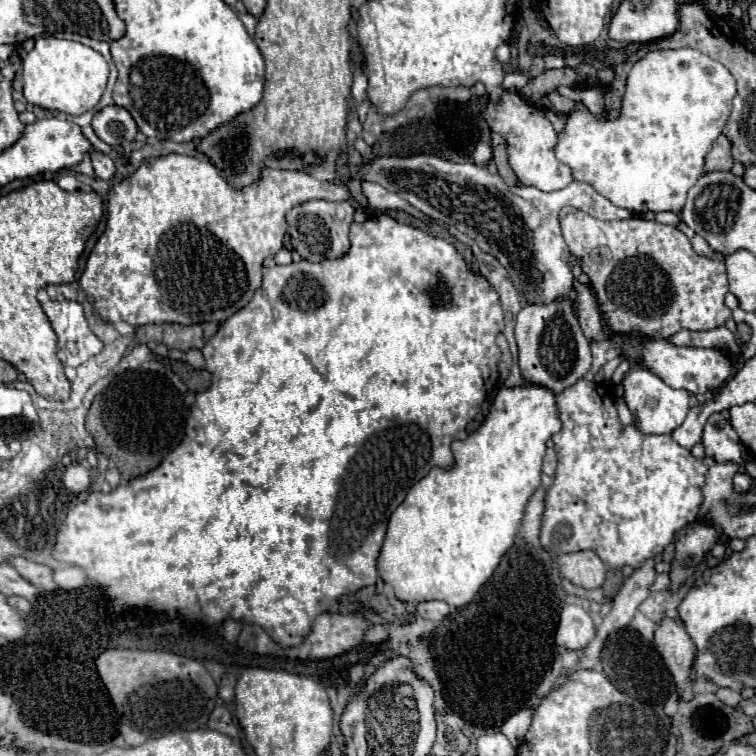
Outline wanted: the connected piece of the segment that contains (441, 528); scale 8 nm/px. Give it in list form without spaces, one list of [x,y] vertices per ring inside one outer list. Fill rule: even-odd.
[[[524,384],[518,388],[502,388],[496,394],[484,424],[466,440],[452,442],[454,466],[446,470],[432,468],[410,488],[404,502],[390,516],[378,558],[378,572],[382,580],[394,588],[398,600],[412,604],[444,600],[452,608],[462,608],[476,598],[522,532],[526,504],[540,486],[546,442],[560,426],[556,396],[546,388]]]

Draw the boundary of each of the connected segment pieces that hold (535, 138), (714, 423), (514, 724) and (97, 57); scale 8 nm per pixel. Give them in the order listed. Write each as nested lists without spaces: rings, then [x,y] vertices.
[[[504,92],[498,102],[488,102],[480,110],[480,116],[488,122],[492,132],[500,134],[506,140],[508,162],[520,184],[540,188],[542,192],[556,192],[572,182],[572,170],[560,164],[560,160],[556,160],[554,148],[558,134],[540,106],[524,100],[518,92]]]
[[[712,414],[708,418],[702,434],[702,444],[706,456],[714,458],[716,462],[742,462],[740,438],[724,414]]]
[[[524,708],[524,710],[518,710],[514,716],[510,716],[506,720],[506,724],[502,726],[502,732],[508,736],[508,740],[512,744],[522,744],[530,724],[532,724],[532,716],[534,716],[534,708]]]
[[[38,38],[34,50],[22,60],[24,66],[24,98],[40,108],[64,114],[84,114],[92,110],[108,83],[108,64],[96,50],[60,38]]]

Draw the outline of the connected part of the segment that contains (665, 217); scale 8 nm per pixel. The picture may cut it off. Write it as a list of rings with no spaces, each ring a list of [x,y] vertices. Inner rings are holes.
[[[651,211],[645,212],[642,216],[647,220],[655,220],[663,224],[669,224],[673,226],[678,226],[681,223],[681,218],[679,218],[678,214],[673,212],[660,212],[654,213]]]

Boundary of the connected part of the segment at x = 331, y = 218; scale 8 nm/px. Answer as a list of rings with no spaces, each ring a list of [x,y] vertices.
[[[310,200],[294,206],[288,216],[288,234],[292,238],[294,250],[308,262],[320,262],[330,258],[340,258],[348,254],[350,248],[350,226],[354,222],[354,208],[350,202],[328,202],[328,200]]]

